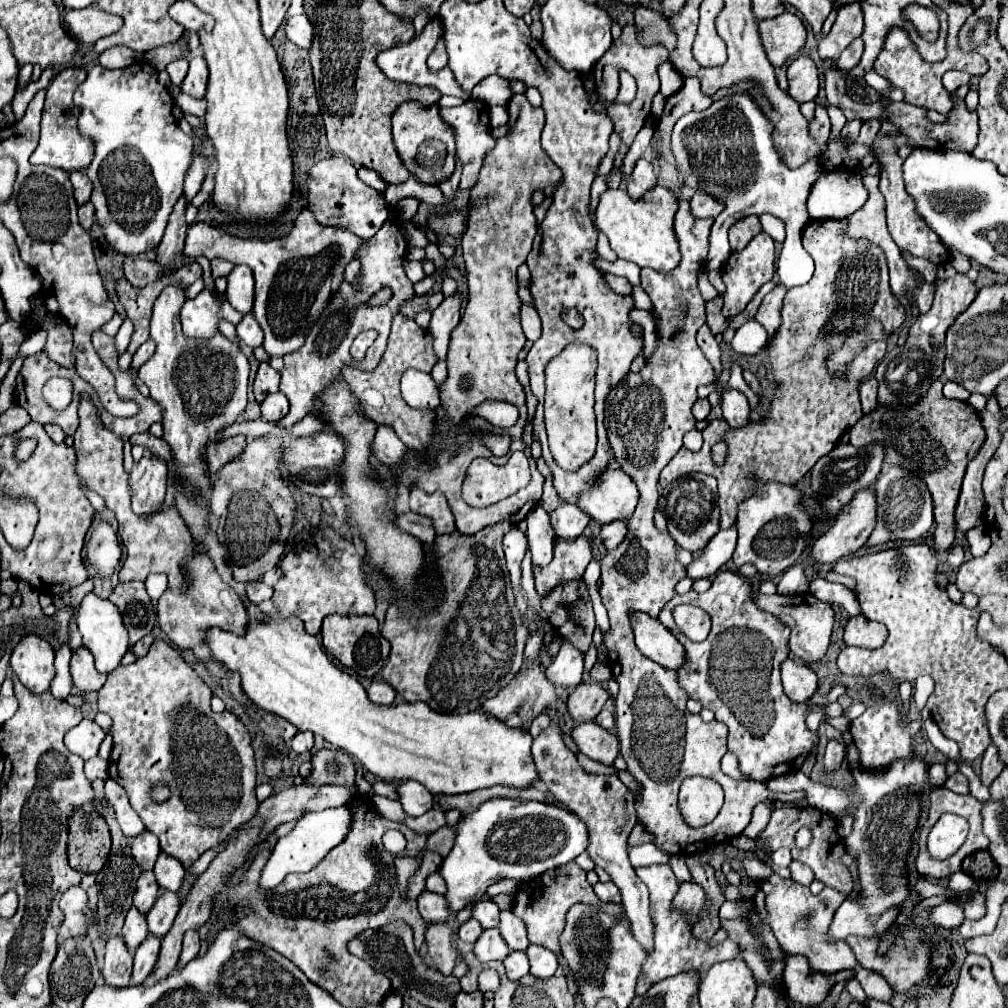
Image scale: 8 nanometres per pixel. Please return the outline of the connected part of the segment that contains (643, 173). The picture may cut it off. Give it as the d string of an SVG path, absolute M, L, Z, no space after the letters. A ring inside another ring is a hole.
M639 159L635 163L635 169L633 169L633 175L629 179L623 181L625 187L627 187L627 193L635 199L641 199L651 187L657 185L657 175L651 167L651 163L647 159Z

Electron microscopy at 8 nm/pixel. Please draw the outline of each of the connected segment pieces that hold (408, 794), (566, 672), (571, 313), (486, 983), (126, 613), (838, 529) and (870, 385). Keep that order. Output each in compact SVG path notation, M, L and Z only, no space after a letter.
M407 781L401 783L397 789L399 789L399 801L403 805L405 815L423 815L431 809L433 795L421 783Z
M563 639L559 655L553 659L553 663L545 669L547 679L557 687L577 687L581 683L583 675L583 655Z
M565 309L565 311L561 313L561 317L563 317L563 321L565 321L569 327L579 329L579 327L583 327L584 325L584 318L581 317L581 313L579 313L577 309Z
M485 969L478 976L478 988L482 993L487 991L495 992L500 984L499 974L495 970Z
M129 581L119 583L113 593L109 595L109 601L117 605L119 613L123 615L123 625L129 633L129 645L133 647L143 635L151 633L155 625L155 607L145 591L143 581Z
M873 489L859 491L851 501L851 511L847 515L839 515L835 523L823 533L813 545L809 555L813 555L815 563L831 565L843 557L853 555L857 549L865 545L871 531L875 527L875 495Z
M865 379L859 387L859 395L861 395L861 405L863 405L863 413L871 413L877 407L877 381Z

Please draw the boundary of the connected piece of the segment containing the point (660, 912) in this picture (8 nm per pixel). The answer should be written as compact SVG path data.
M671 865L637 867L635 871L651 893L651 917L655 919L655 951L647 957L647 961L643 965L643 973L647 975L647 979L651 979L651 983L663 981L667 977L673 977L673 975L679 975L679 973L691 971L691 969L705 973L705 971L709 971L711 965L739 955L739 945L735 945L733 941L725 941L717 947L709 947L705 941L699 941L693 937L691 923L687 923L685 913L679 909L673 909L673 897L677 893L677 877L675 877Z

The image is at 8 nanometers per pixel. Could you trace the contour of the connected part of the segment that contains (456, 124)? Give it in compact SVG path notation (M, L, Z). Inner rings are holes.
M469 99L469 101L465 101L459 107L441 107L439 115L455 131L457 155L463 161L463 173L461 173L459 189L471 189L475 185L475 179L479 177L479 167L483 163L485 151L495 145L495 139L491 135L491 125L489 125L489 107L483 101Z

